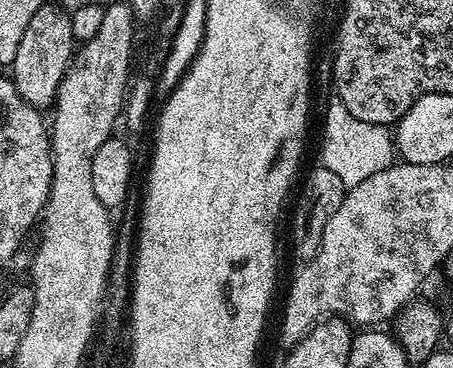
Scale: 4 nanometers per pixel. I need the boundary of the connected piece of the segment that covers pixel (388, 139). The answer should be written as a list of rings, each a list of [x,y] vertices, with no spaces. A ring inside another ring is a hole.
[[[333,96],[330,99],[321,142],[322,167],[333,171],[347,187],[359,185],[373,174],[390,168],[395,160],[392,131],[384,124],[363,122],[354,118],[338,97]]]

